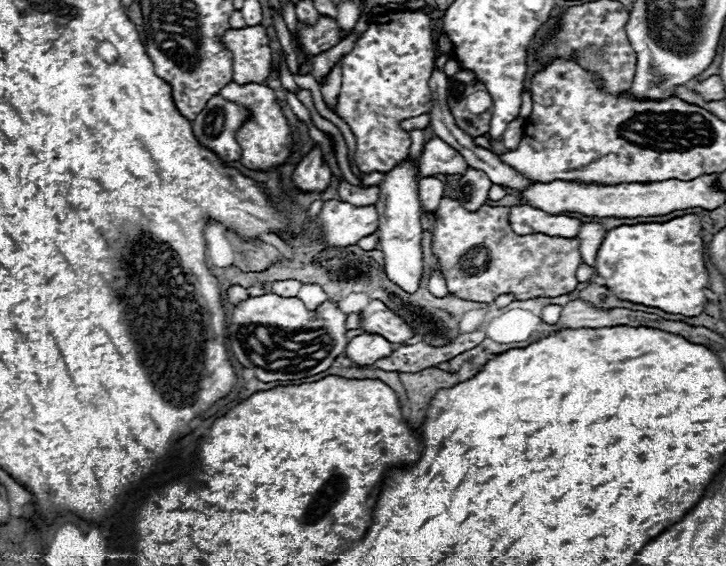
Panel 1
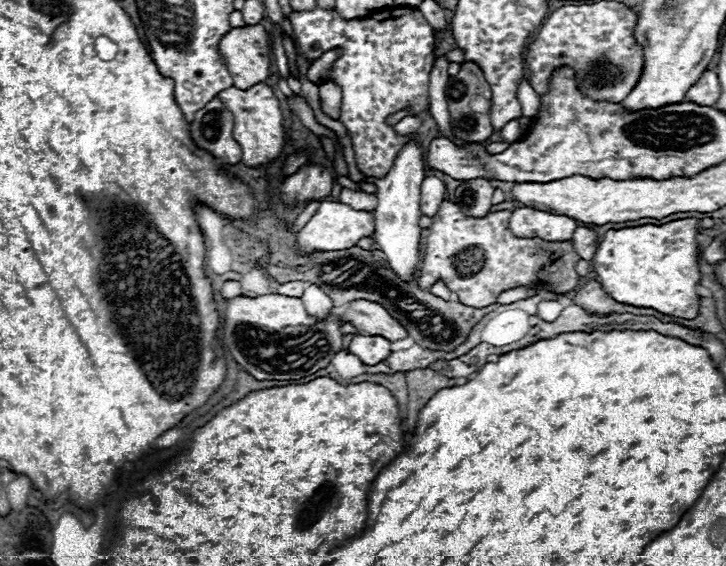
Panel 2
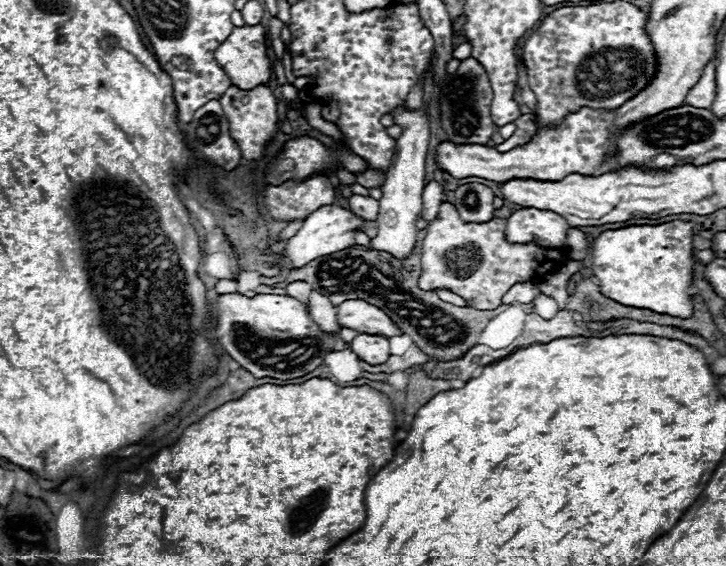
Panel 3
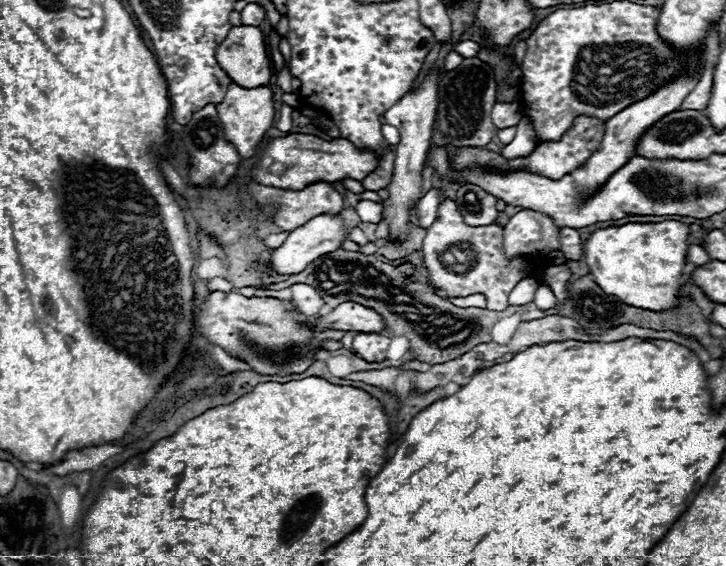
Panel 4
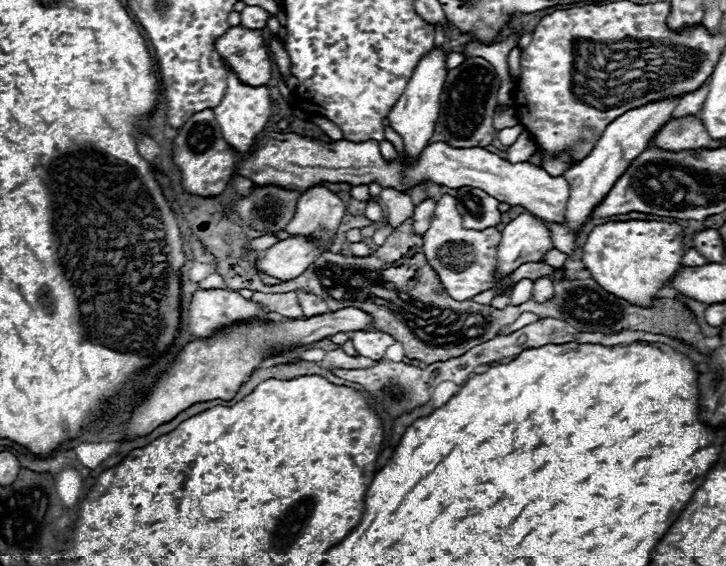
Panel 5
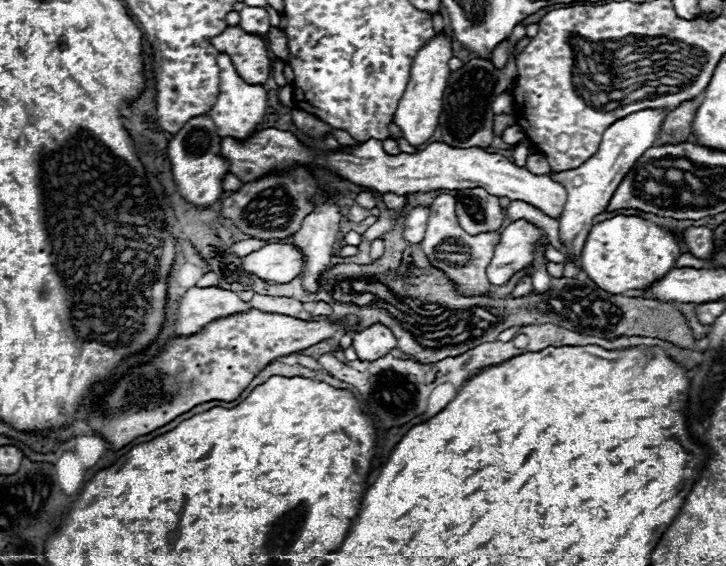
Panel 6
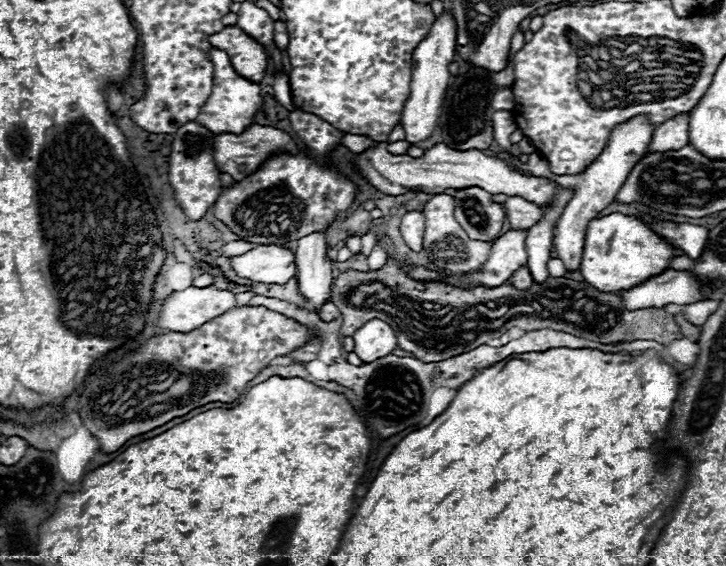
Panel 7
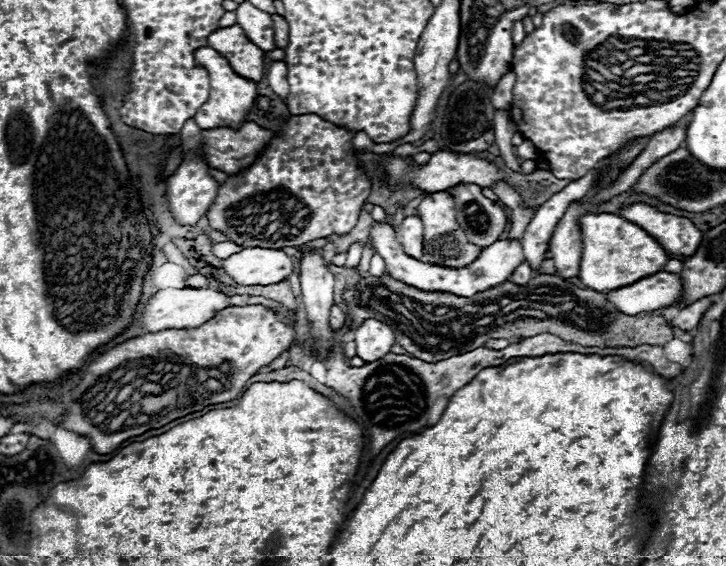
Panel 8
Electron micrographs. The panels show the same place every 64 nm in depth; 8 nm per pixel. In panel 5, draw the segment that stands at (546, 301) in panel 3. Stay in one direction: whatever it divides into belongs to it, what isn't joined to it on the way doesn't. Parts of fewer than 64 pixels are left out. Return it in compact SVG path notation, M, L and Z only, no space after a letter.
M542 276L542 278L534 280L534 300L546 302L546 300L550 300L552 294L554 294L552 276Z

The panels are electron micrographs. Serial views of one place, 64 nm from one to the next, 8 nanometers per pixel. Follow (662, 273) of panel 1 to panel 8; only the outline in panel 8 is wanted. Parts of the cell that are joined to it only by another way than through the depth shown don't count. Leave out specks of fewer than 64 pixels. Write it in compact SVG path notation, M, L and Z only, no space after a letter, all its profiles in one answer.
M586 214L580 218L582 230L582 258L580 258L580 274L584 286L604 292L618 290L622 286L634 284L640 278L652 276L662 270L668 262L668 254L662 246L646 234L640 226L628 222L616 214Z

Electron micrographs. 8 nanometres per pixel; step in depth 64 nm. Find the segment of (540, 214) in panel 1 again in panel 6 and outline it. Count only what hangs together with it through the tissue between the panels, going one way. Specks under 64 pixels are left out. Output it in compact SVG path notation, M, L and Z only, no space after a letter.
M524 220L506 226L494 248L494 256L486 268L490 284L504 286L512 278L512 274L526 268L532 262L532 244L540 238L540 228Z

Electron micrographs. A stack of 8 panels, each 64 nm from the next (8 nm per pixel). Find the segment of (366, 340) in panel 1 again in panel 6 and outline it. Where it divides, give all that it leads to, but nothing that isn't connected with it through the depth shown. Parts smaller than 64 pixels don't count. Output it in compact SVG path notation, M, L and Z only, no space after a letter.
M372 324L352 336L352 346L360 360L378 360L396 348L396 336L384 324Z

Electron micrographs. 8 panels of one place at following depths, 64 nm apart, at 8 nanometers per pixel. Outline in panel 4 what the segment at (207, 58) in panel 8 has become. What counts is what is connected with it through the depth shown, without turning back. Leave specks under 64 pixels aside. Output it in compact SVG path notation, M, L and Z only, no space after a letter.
M236 82L228 86L228 92L224 100L216 106L218 118L224 126L224 136L228 142L232 142L242 158L250 158L256 154L258 144L262 142L264 134L274 122L274 102L272 102L272 90L268 86L260 88L242 88Z

